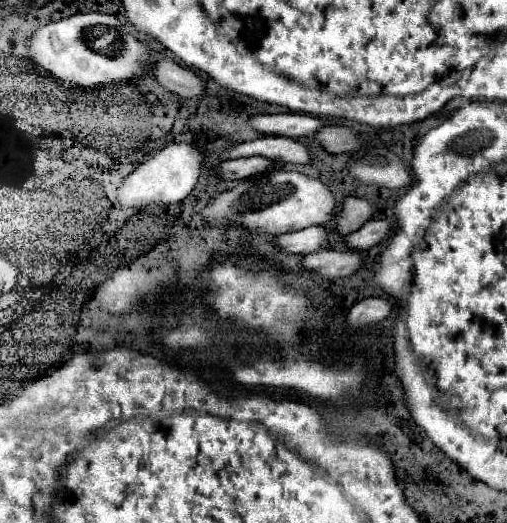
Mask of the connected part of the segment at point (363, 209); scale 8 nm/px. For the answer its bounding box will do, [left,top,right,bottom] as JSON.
[338,197,376,235]

